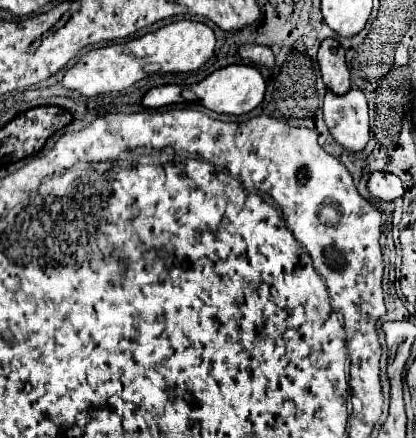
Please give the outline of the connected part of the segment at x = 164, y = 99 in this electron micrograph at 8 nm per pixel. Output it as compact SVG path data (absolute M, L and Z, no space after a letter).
M161 85L151 89L145 97L143 97L143 105L151 107L151 109L159 109L165 105L173 105L173 103L183 103L183 87L181 85Z

